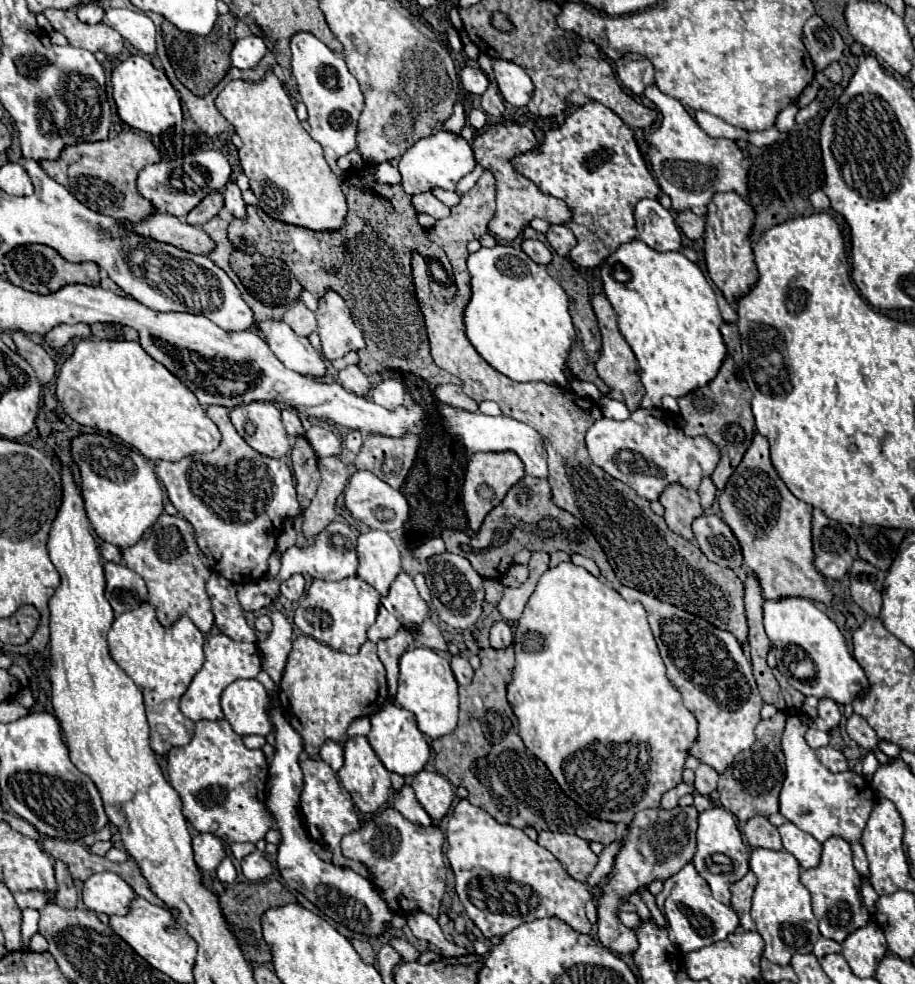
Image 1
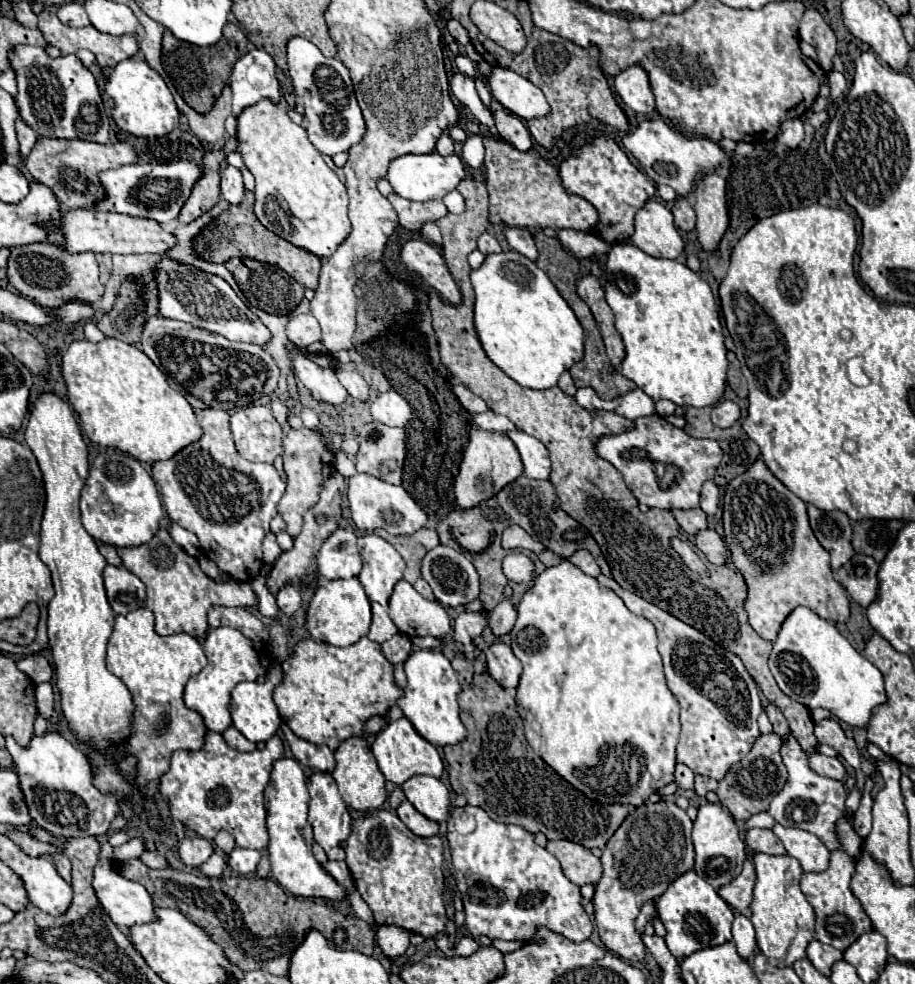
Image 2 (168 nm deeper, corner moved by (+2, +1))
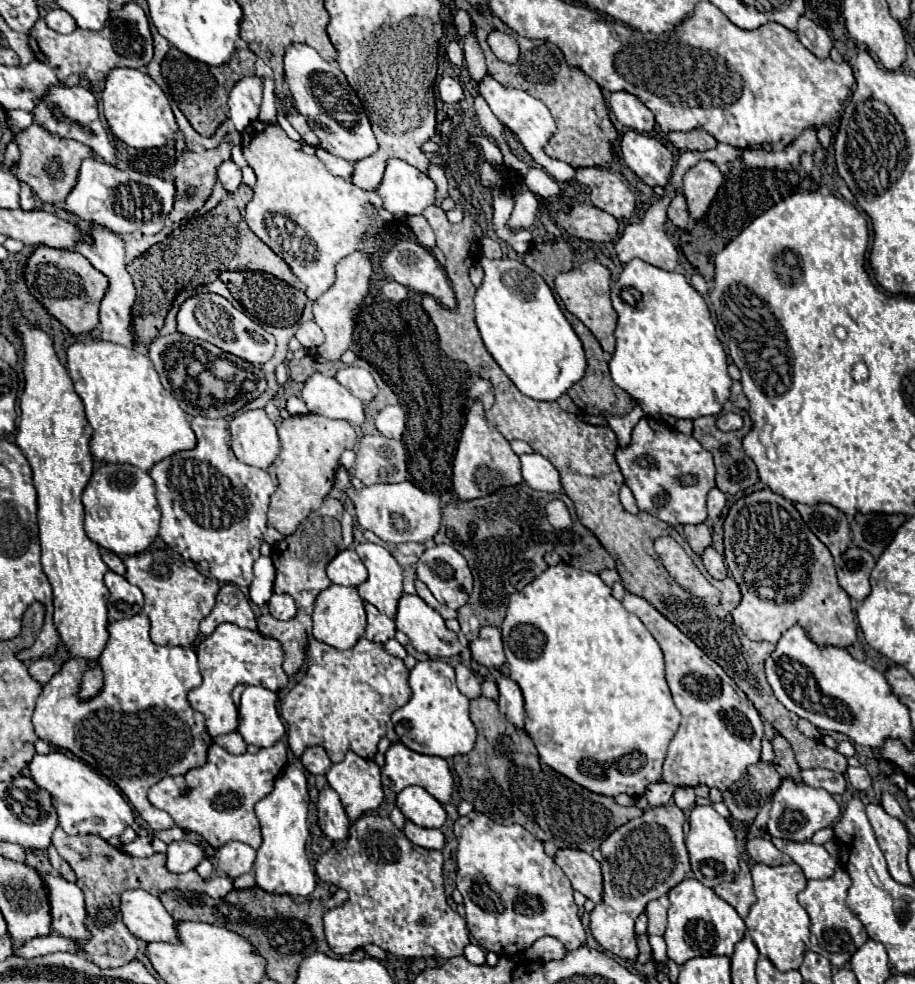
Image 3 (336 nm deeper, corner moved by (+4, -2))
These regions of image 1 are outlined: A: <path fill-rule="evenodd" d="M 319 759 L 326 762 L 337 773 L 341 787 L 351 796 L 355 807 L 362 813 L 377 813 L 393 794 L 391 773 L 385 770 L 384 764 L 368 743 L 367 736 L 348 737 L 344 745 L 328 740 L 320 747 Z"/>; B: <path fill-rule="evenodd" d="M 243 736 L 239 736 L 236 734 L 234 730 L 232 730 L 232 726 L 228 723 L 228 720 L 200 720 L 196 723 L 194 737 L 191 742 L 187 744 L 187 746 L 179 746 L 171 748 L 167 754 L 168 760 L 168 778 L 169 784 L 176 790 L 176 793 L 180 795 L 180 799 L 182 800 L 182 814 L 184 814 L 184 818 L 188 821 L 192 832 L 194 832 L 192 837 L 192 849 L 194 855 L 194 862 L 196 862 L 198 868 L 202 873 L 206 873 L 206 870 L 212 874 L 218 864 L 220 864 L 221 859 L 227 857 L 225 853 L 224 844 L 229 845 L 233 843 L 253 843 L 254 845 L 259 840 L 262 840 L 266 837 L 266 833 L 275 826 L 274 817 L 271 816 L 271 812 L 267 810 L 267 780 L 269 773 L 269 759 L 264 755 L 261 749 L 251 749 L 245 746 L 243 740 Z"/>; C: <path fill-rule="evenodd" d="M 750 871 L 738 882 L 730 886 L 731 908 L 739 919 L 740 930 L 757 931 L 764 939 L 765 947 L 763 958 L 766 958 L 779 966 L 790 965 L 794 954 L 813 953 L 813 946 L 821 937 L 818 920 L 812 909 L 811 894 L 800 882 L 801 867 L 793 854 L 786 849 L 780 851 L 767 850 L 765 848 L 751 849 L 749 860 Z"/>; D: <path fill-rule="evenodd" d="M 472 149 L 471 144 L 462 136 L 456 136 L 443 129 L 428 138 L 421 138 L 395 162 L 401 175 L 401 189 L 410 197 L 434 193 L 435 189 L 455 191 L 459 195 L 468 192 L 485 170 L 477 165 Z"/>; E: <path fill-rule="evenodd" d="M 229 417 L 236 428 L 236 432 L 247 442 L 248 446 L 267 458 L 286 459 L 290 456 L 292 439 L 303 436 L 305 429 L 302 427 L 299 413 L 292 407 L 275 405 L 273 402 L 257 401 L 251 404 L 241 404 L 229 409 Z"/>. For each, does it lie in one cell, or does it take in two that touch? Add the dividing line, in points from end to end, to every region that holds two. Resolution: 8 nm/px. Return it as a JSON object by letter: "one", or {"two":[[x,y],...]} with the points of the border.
{"A":{"two":[[343,745],[343,763],[337,773]]},"B":{"two":[[194,833],[210,831],[224,843]]},"C":{"two":[[751,868],[756,882],[751,898],[750,917],[757,930]]},"D":{"two":[[476,164],[457,182],[456,190]]},"E":{"two":[[281,408],[280,414],[283,428],[292,438]]}}

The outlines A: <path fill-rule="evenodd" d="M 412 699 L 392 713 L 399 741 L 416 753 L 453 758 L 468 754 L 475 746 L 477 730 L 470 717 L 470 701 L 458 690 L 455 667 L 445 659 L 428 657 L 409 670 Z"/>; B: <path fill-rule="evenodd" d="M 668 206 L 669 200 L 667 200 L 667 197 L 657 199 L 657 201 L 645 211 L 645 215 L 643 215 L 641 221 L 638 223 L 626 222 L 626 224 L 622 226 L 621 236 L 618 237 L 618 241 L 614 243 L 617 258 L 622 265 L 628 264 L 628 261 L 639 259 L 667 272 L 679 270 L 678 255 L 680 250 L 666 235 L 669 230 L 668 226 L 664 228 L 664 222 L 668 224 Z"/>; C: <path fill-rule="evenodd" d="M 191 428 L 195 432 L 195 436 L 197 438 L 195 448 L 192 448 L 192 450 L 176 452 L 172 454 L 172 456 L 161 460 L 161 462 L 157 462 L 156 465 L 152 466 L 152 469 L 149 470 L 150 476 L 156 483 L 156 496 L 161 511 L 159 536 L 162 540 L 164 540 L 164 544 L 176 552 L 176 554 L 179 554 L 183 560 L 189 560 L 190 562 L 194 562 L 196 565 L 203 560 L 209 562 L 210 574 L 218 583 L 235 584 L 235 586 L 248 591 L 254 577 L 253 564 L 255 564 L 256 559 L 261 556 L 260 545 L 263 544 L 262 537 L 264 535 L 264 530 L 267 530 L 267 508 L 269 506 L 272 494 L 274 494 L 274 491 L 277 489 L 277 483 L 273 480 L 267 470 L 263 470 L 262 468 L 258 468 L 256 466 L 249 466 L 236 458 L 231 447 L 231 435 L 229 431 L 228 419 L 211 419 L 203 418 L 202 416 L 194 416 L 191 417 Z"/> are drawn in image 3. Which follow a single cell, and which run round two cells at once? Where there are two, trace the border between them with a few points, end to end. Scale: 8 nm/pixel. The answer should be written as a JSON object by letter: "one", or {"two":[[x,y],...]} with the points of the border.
{"A":"one","B":"one","C":"one"}

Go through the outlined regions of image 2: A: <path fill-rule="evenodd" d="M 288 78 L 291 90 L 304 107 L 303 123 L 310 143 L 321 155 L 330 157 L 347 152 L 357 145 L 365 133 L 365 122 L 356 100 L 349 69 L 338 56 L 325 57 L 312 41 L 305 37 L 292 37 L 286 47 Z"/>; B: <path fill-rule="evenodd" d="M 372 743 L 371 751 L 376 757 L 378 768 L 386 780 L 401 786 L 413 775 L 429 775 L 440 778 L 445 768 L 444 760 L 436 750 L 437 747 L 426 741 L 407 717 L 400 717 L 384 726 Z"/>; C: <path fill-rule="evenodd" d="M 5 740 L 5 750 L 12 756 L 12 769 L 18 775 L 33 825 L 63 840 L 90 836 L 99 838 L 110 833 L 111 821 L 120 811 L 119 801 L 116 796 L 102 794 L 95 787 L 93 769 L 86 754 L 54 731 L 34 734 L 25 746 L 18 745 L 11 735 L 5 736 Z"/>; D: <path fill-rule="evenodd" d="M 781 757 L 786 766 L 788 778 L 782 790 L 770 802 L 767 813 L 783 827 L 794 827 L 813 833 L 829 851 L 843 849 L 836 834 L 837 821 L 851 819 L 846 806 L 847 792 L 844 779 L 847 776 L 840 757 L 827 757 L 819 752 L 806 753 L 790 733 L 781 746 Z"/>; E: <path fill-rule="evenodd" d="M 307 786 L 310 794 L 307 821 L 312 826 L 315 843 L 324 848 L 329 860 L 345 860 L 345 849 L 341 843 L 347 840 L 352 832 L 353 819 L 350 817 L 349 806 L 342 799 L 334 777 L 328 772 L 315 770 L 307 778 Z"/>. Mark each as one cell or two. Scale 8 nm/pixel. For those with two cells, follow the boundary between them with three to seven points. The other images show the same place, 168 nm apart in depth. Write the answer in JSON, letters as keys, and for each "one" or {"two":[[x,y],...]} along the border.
{"A":"one","B":"one","C":"one","D":{"two":[[809,754],[807,762],[815,772],[823,776],[843,780]]},"E":"one"}

